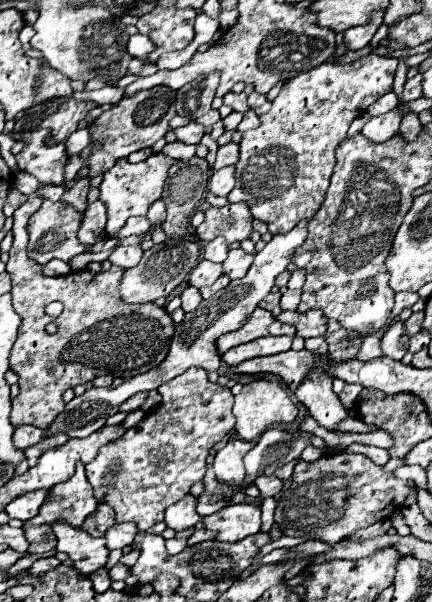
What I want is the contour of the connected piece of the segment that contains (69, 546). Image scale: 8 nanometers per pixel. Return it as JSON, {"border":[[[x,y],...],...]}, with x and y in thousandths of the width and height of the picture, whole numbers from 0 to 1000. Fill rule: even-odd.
{"border":[[[120,865],[120,879],[130,885],[134,915],[157,919],[157,925],[167,929],[171,942],[204,958],[208,952],[218,952],[222,945],[245,939],[250,929],[250,912],[241,905],[241,892],[213,892],[208,885],[199,885],[185,875],[167,875],[153,865]]]}

